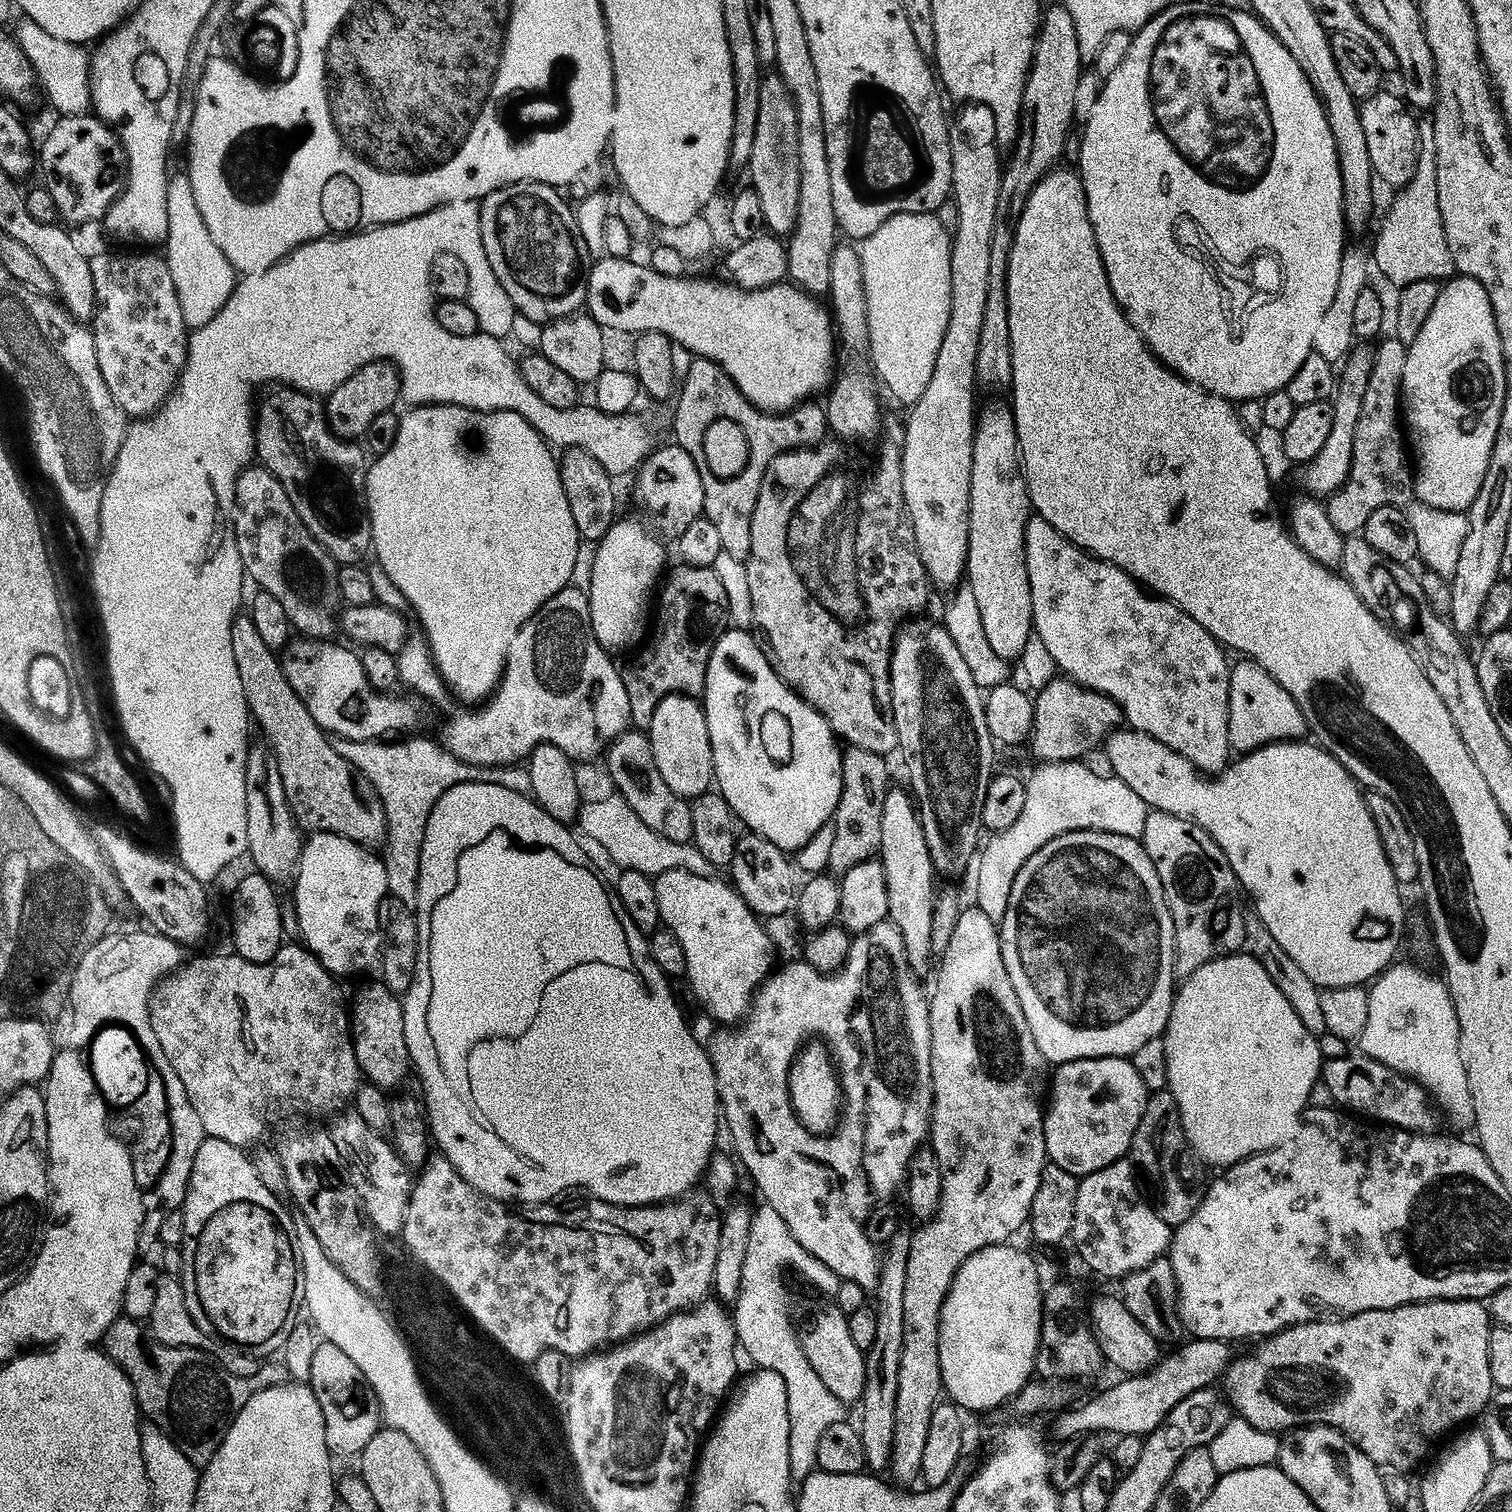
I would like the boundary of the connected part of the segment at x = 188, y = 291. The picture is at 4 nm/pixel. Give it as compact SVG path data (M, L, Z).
M187 174L169 175L166 190L166 214L168 215L168 238L166 259L170 278L174 278L174 290L178 294L178 306L182 306L182 318L189 329L201 328L210 318L222 310L226 298L236 289L238 273L232 263L218 250L202 214L198 214L198 202L194 202L194 190Z

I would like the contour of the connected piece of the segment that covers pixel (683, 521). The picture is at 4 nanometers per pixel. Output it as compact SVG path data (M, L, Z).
M669 442L665 448L657 447L648 453L640 465L636 476L636 492L640 500L653 512L660 516L659 531L665 537L679 538L690 522L702 516L704 495L702 494L702 478L698 474L698 466L694 466L694 458L686 454L680 445Z

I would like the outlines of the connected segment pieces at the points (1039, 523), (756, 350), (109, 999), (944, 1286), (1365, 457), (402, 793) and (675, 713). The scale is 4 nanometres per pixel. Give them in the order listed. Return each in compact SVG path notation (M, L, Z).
M1040 516L1029 519L1024 541L1034 635L1042 638L1057 669L1083 688L1109 696L1119 706L1126 724L1128 720L1129 729L1158 738L1158 742L1189 760L1197 772L1223 772L1230 760L1227 738L1230 660L1224 657L1222 645L1177 604L1149 594L1118 566L1097 560L1077 544L1071 544Z
M604 254L597 260L600 261L593 268L591 265L586 272L584 303L587 315L593 316L600 323L601 328L624 330L631 334L642 332L661 332L662 334L666 334L672 340L673 345L685 348L687 352L692 353L693 357L709 360L718 366L722 366L722 370L726 370L726 374L734 382L734 386L738 386L741 397L747 400L753 408L758 408L761 412L771 412L773 414L786 412L797 407L801 402L815 397L812 396L815 392L822 390L824 392L833 383L834 370L832 372L832 363L836 360L836 352L838 353L838 336L834 331L833 313L827 307L824 309L820 305L821 301L805 292L803 288L798 288L791 282L781 282L768 285L762 289L744 289L733 282L725 282L726 284L723 284L720 280L699 280L698 277L690 277L691 275L688 274L668 277L666 274L656 273L647 263L635 264L632 258L624 259Z
M155 930L148 932L116 932L101 938L94 946L87 948L72 971L72 979L68 990L72 1020L77 1024L78 1035L90 1038L92 1028L102 1020L128 1020L128 1024L136 1024L136 1031L148 1044L149 1051L156 1058L161 1071L165 1072L168 1081L165 1098L172 1100L172 1121L176 1123L176 1149L166 1153L168 1160L164 1164L164 1173L156 1184L156 1204L160 1208L179 1209L184 1203L184 1195L188 1193L190 1174L194 1170L194 1158L198 1154L198 1146L204 1141L202 1118L198 1118L198 1110L190 1102L186 1094L186 1086L182 1086L182 1078L174 1074L173 1067L164 1057L162 1046L158 1046L158 1038L154 1038L152 1024L144 1024L148 1016L148 1002L161 979L173 970L181 967L181 945L176 941L160 935Z
M975 906L961 907L958 922L954 922L954 934L950 934L950 942L946 942L946 950L939 957L935 976L936 989L930 992L928 1005L934 1086L930 1147L936 1151L936 1161L942 1170L942 1194L940 1207L932 1219L915 1229L906 1262L902 1290L902 1358L898 1366L898 1402L894 1410L890 1461L891 1479L897 1485L920 1480L922 1450L926 1450L930 1418L944 1386L938 1358L940 1311L956 1271L978 1250L989 1244L1011 1241L1011 1236L1023 1224L1025 1227L1046 1163L1045 1109L1042 1104L1040 1108L1040 1099L1046 1096L1050 1068L1042 1050L1038 1050L1038 1042L1034 1042L1034 1034L1030 1034L1010 974L1006 974L997 921L986 918L986 914Z
M1395 338L1383 340L1375 345L1372 353L1366 398L1362 398L1362 414L1358 414L1358 426L1354 426L1350 474L1343 486L1326 500L1330 523L1345 538L1363 530L1366 518L1370 518L1374 510L1382 506L1404 508L1414 500L1414 468L1410 463L1406 436L1402 431L1400 391L1402 373L1406 371L1408 345Z
M420 734L400 738L397 744L384 743L388 742L383 739L335 741L338 754L342 754L346 762L353 764L356 771L371 782L372 789L376 791L384 807L388 834L382 848L382 859L388 883L387 895L415 905L418 898L422 838L430 810L434 810L434 802L438 802L438 798L442 798L442 794L450 790L450 786L464 784L468 780L485 780L506 786L506 790L525 794L531 793L532 783L527 767L467 764L440 747L435 739L423 740Z
M675 692L662 698L654 710L646 735L658 766L658 774L662 774L662 782L666 782L674 794L691 798L701 796L713 787L710 730L706 726L704 705L697 697Z

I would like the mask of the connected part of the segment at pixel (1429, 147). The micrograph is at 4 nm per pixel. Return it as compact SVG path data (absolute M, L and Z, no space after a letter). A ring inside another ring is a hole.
M1424 118L1418 124L1420 130L1420 159L1416 161L1416 173L1410 182L1395 193L1396 201L1380 224L1376 245L1370 248L1374 268L1390 283L1403 286L1423 280L1443 281L1453 275L1450 246L1446 246L1446 230L1442 230L1442 218L1438 210L1438 182L1436 181L1436 147L1434 126Z

